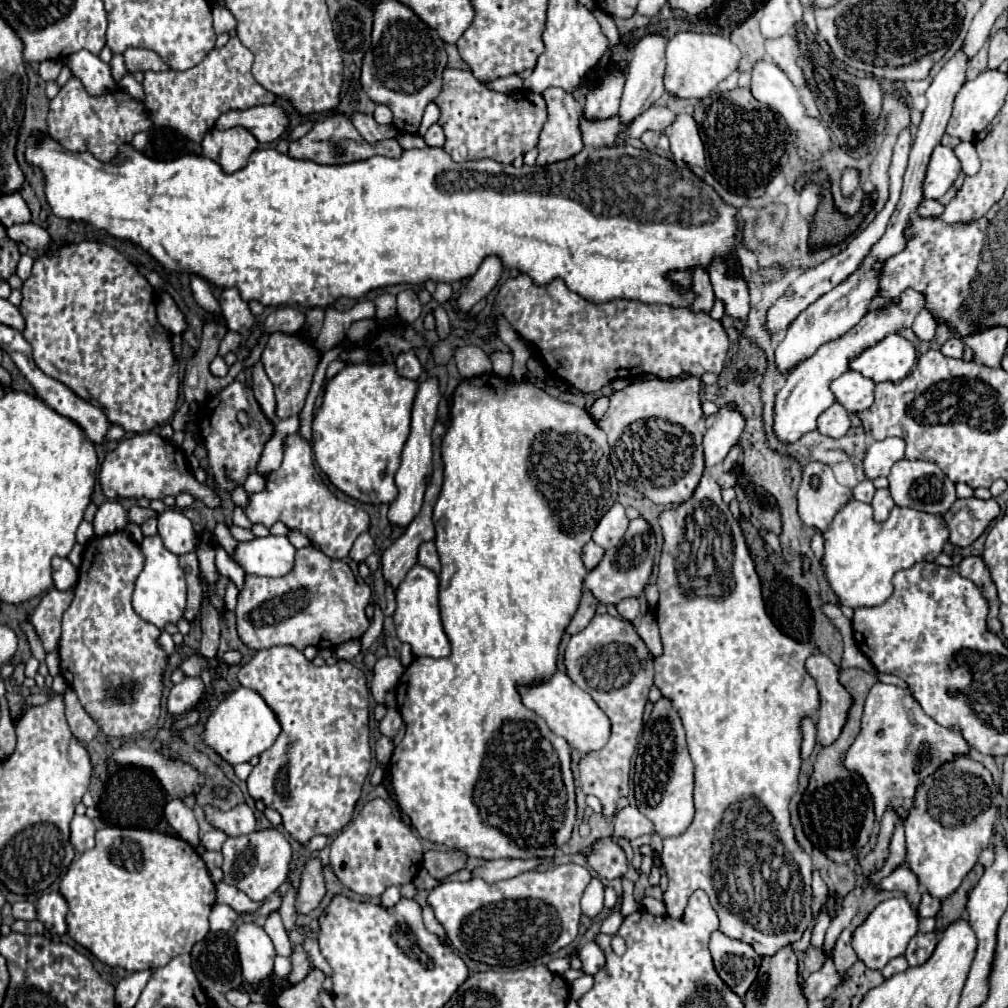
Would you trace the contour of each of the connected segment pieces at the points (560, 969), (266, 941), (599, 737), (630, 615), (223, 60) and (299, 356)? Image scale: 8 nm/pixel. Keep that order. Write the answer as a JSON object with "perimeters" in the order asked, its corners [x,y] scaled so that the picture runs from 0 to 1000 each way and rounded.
{"perimeters":[[[[572,942],[566,944],[566,946],[563,946],[563,948],[559,948],[559,950],[551,950],[551,952],[547,952],[547,954],[543,956],[543,960],[545,960],[547,964],[551,964],[551,966],[559,966],[561,962],[566,960],[566,950],[568,950],[570,946],[572,946]]],[[[241,915],[235,919],[231,933],[237,944],[241,970],[247,976],[255,976],[271,966],[273,940],[267,927],[259,919],[255,919],[253,915]]],[[[553,665],[547,673],[535,675],[533,679],[515,679],[513,685],[515,685],[519,698],[525,704],[533,706],[551,728],[559,730],[574,746],[580,748],[586,744],[594,744],[602,738],[604,726],[606,726],[604,712],[590,698],[590,694],[580,685],[576,685],[561,667]]],[[[620,593],[620,595],[616,595],[612,599],[612,607],[614,607],[616,613],[620,613],[624,617],[630,615],[630,611],[634,609],[634,597],[632,597],[632,593]]],[[[229,34],[221,48],[211,48],[201,62],[178,73],[166,71],[144,71],[142,89],[148,117],[158,127],[174,127],[191,141],[199,141],[201,135],[213,125],[215,117],[229,109],[243,109],[257,103],[271,103],[275,95],[263,89],[249,73],[251,52],[245,50],[235,34]]],[[[273,329],[269,331],[261,351],[259,351],[259,361],[267,373],[267,377],[273,383],[273,395],[275,395],[275,415],[287,415],[287,413],[295,413],[303,401],[305,389],[309,385],[309,375],[313,371],[316,353],[314,353],[314,345],[301,333],[295,331],[281,331],[281,329]]]]}

